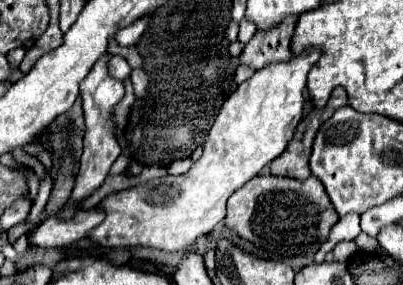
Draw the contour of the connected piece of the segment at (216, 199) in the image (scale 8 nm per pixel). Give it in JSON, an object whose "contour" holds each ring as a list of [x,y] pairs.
{"contour":[[[307,48],[301,56],[257,70],[249,80],[239,84],[239,88],[221,106],[221,112],[203,144],[203,156],[197,162],[193,162],[189,172],[181,176],[153,178],[145,184],[137,184],[127,190],[109,194],[97,204],[97,208],[105,212],[105,220],[99,226],[95,226],[87,236],[105,248],[151,246],[167,252],[177,252],[177,250],[187,252],[195,248],[197,238],[209,234],[225,218],[227,198],[235,190],[239,190],[245,182],[255,178],[269,162],[273,162],[277,156],[285,152],[303,116],[303,102],[305,102],[303,94],[305,94],[307,74],[317,60],[319,60],[319,48]]]}

